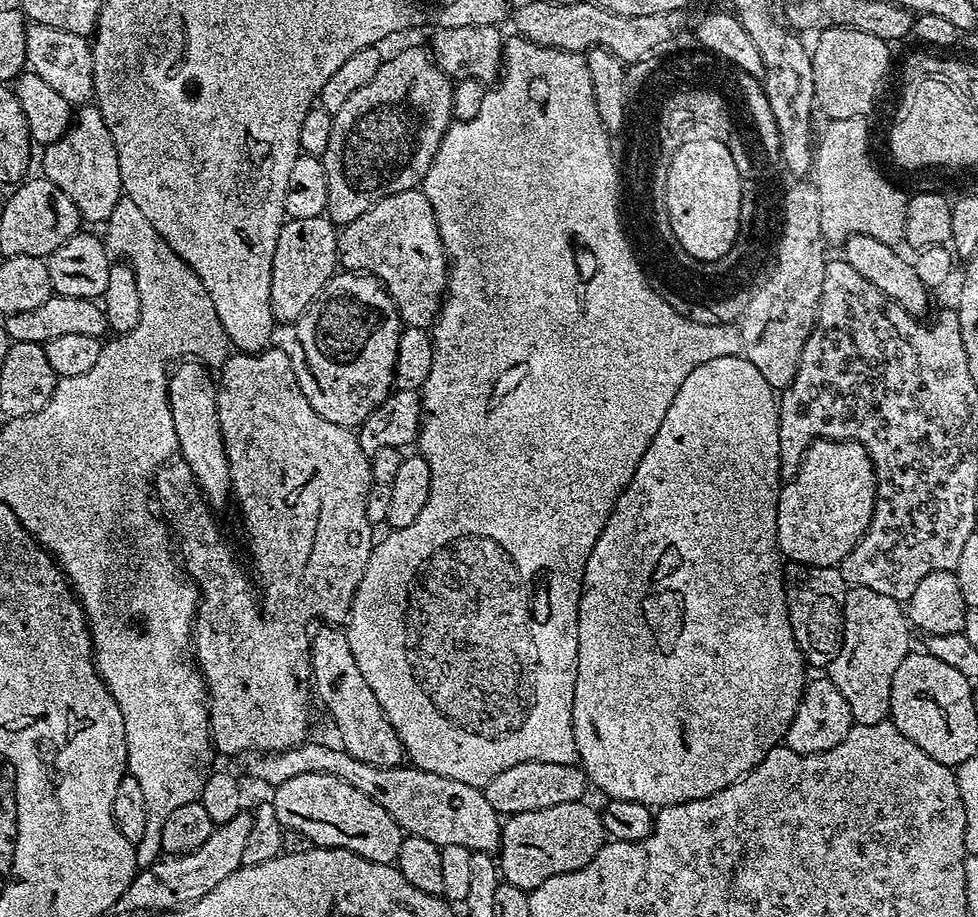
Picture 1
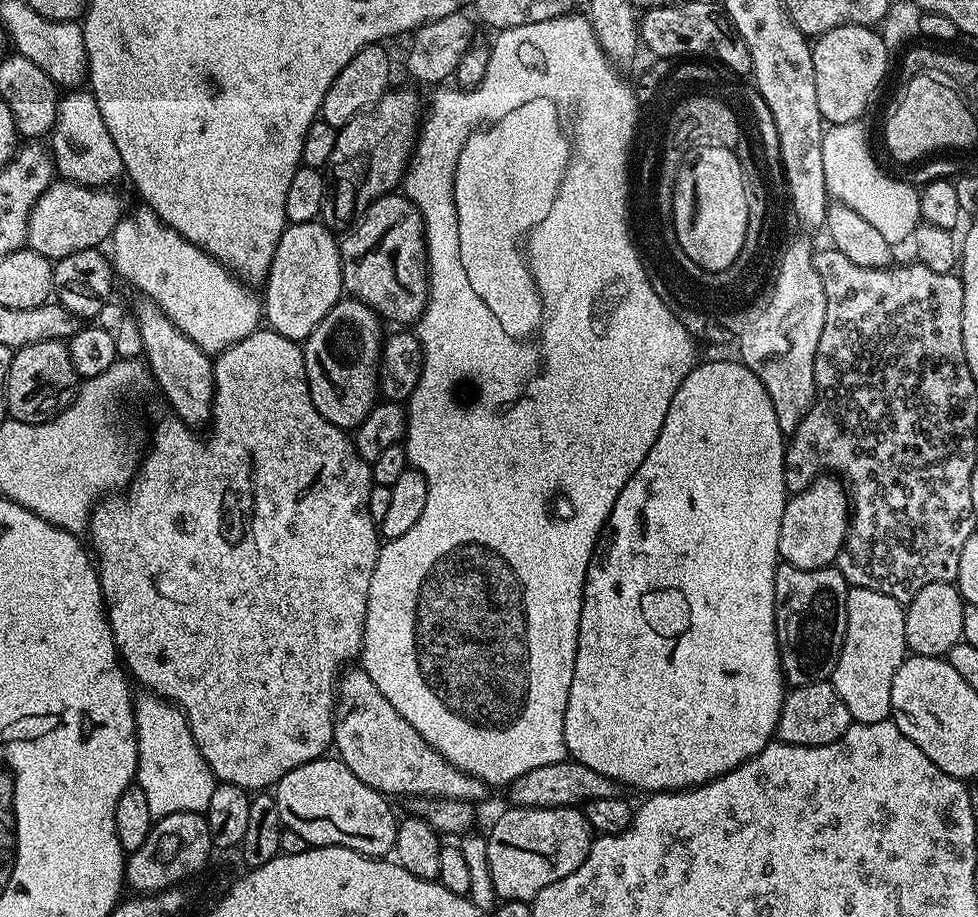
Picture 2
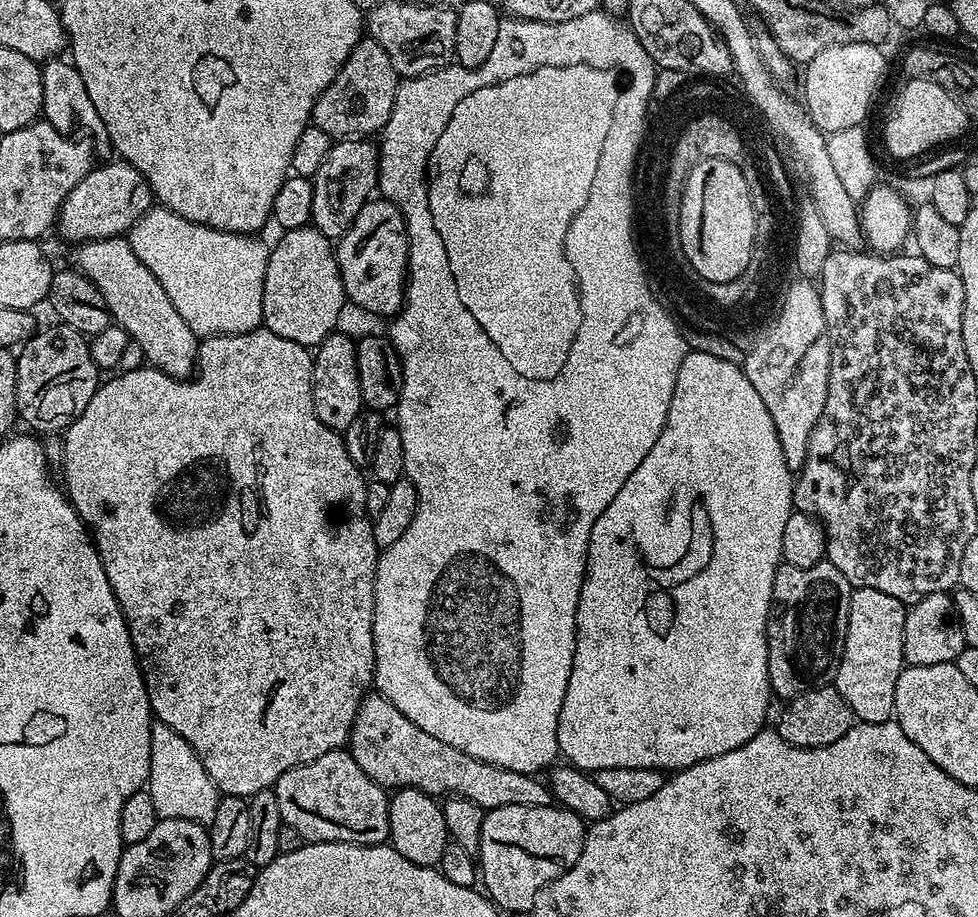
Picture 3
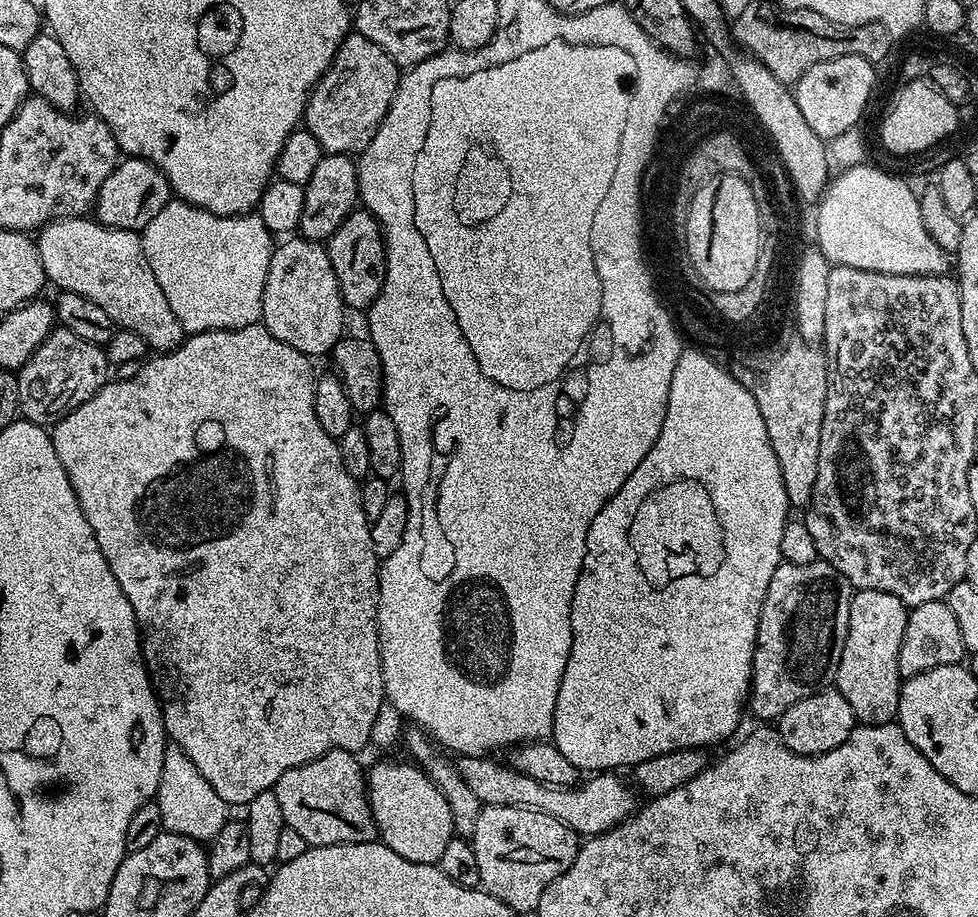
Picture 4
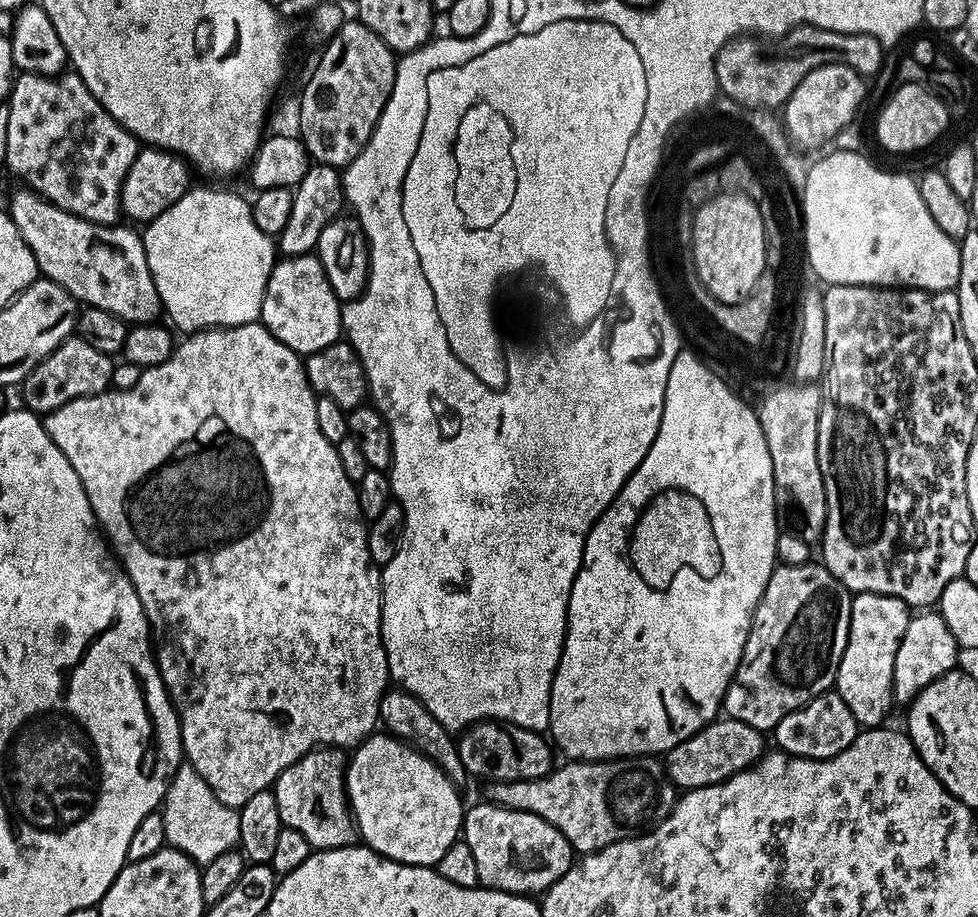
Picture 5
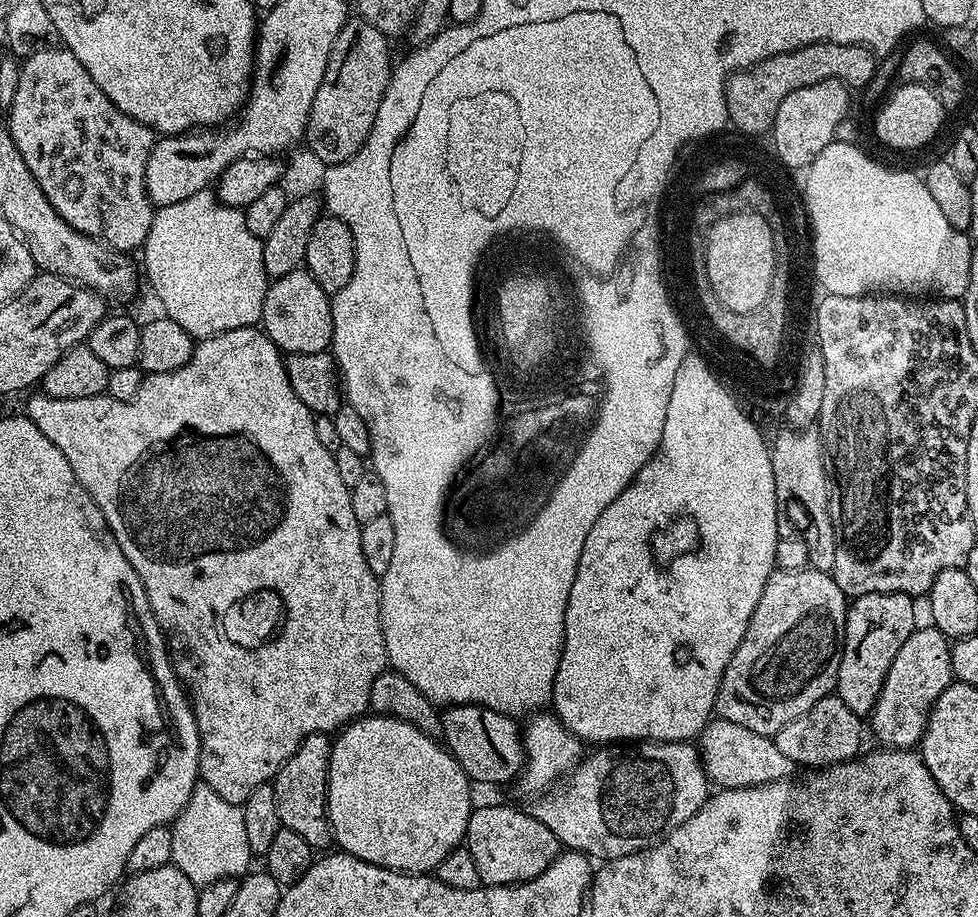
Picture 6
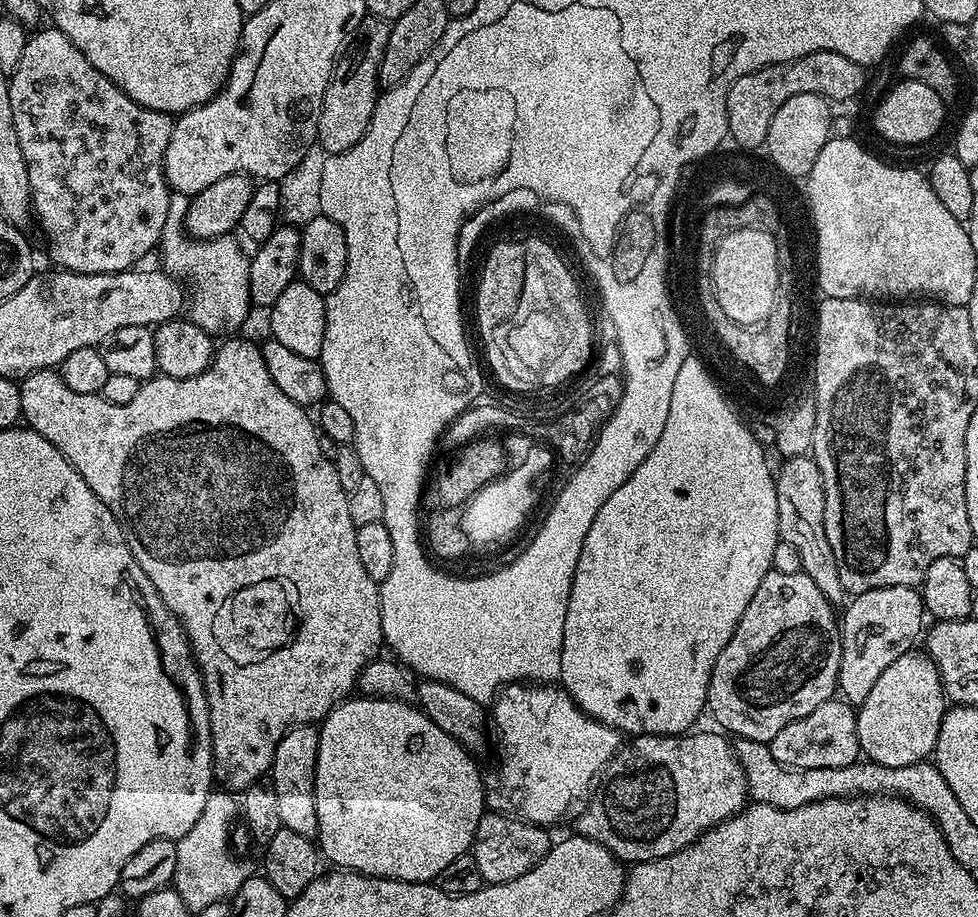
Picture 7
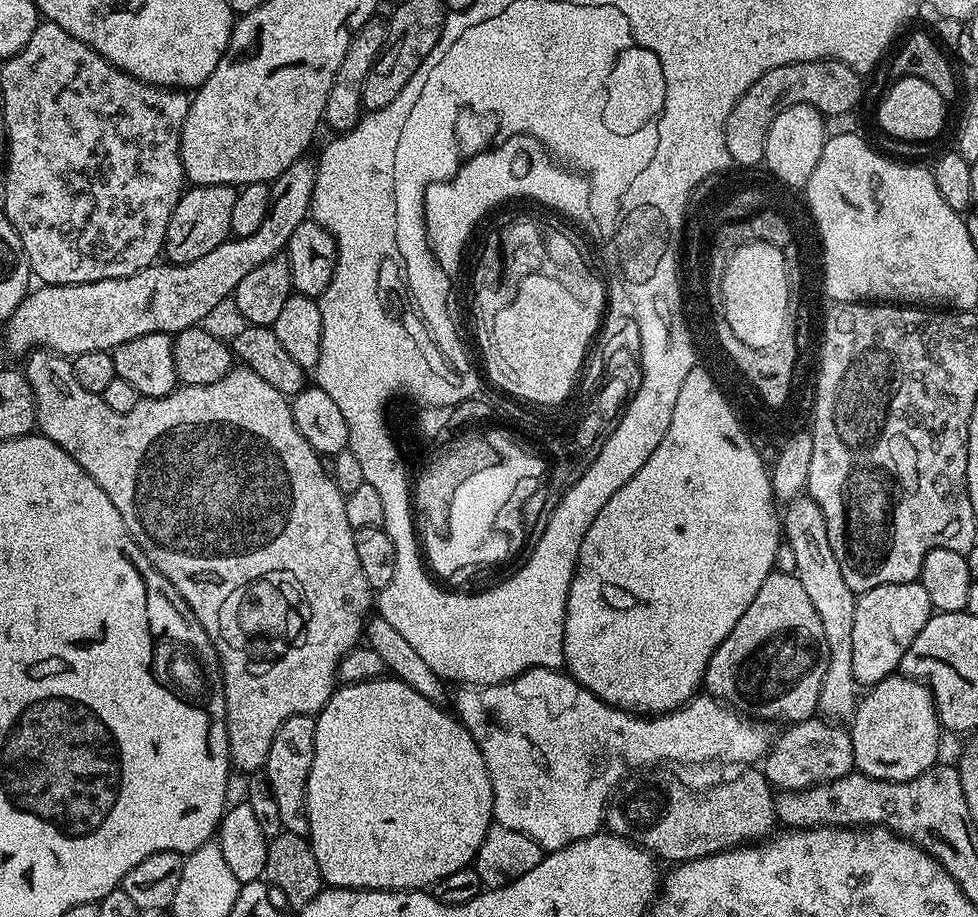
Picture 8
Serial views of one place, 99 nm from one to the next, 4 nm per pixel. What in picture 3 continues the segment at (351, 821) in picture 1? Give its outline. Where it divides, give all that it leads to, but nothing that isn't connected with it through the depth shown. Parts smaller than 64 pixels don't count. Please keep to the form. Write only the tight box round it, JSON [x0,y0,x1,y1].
[274,750,390,844]

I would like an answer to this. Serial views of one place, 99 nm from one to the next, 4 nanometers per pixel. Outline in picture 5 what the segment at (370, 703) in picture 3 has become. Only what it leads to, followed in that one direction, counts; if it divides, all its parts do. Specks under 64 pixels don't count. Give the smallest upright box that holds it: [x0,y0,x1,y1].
[487,756,678,853]

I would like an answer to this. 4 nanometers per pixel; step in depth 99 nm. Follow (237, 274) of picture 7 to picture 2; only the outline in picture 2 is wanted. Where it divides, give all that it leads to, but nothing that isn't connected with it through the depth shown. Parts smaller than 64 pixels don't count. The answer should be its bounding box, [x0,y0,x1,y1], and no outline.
[110,206,262,354]

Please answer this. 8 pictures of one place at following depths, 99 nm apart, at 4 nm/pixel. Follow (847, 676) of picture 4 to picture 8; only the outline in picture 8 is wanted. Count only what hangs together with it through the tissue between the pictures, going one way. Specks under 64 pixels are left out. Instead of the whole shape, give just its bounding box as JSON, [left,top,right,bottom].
[854,582,934,686]

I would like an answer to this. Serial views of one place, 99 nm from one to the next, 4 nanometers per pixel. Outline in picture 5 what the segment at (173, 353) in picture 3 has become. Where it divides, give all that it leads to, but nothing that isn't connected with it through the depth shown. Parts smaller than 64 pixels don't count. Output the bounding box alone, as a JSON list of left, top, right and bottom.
[6,186,161,325]

